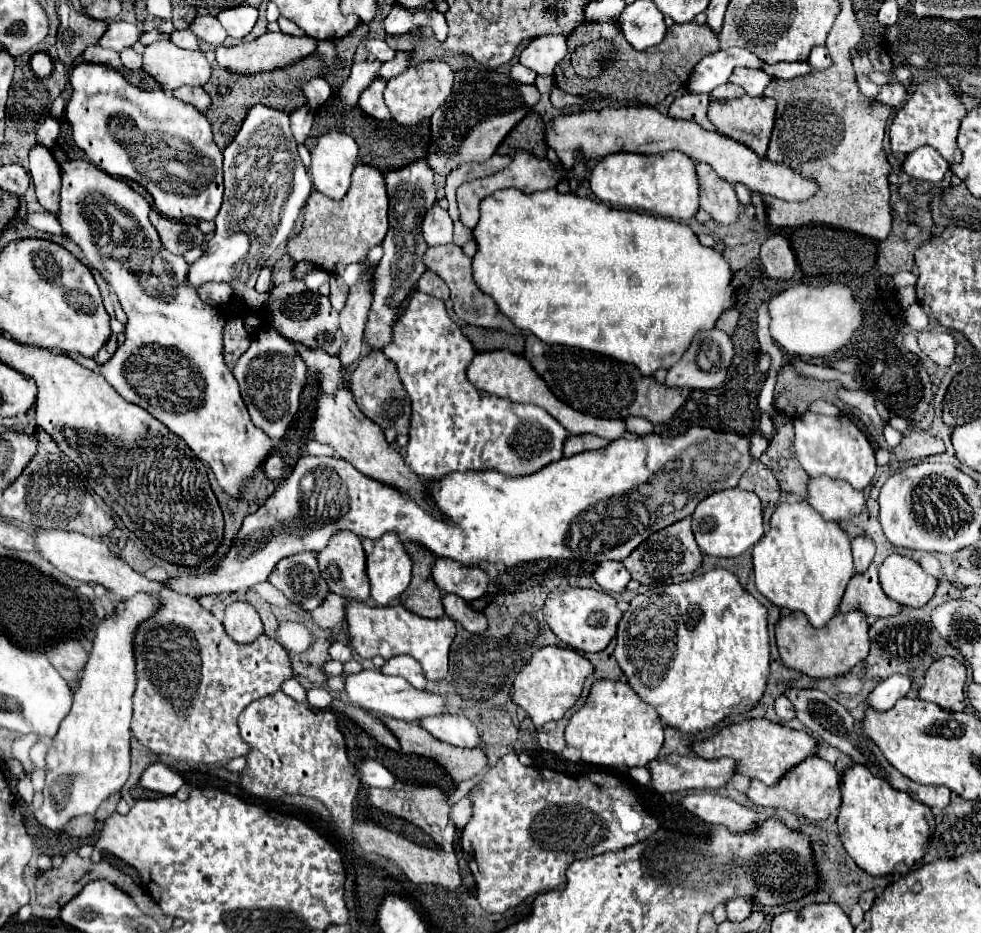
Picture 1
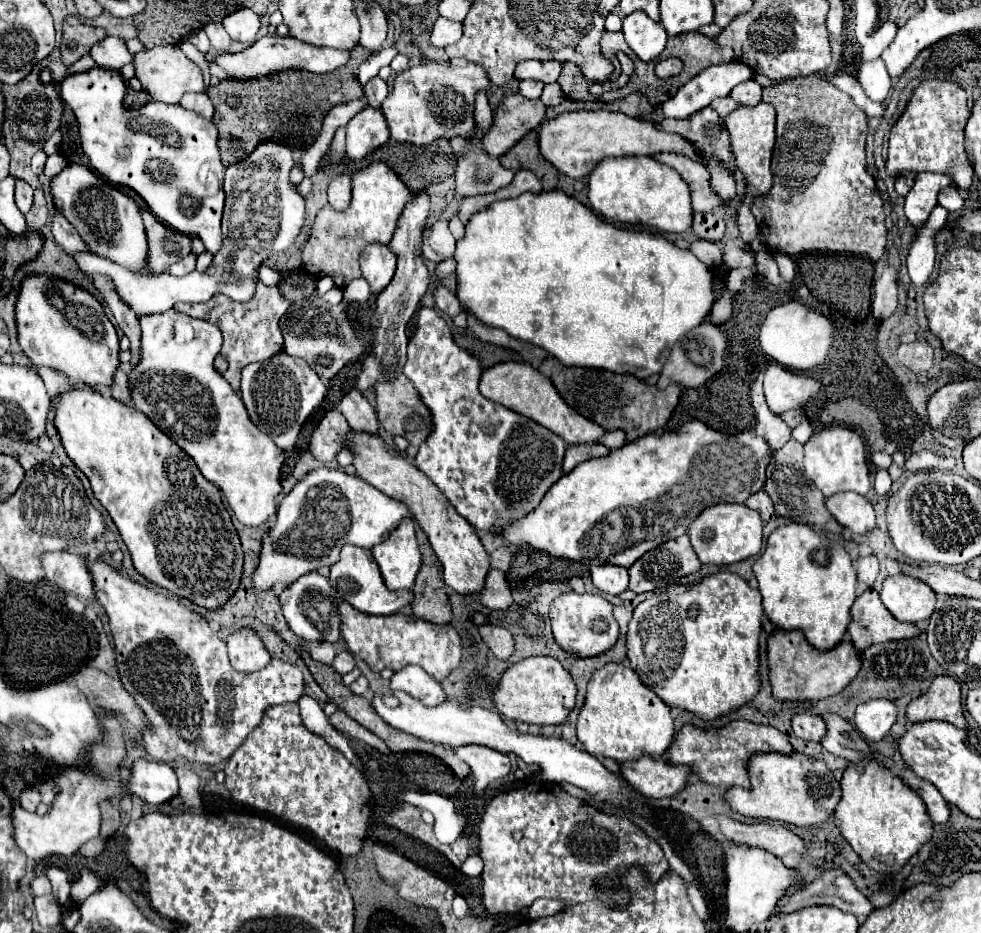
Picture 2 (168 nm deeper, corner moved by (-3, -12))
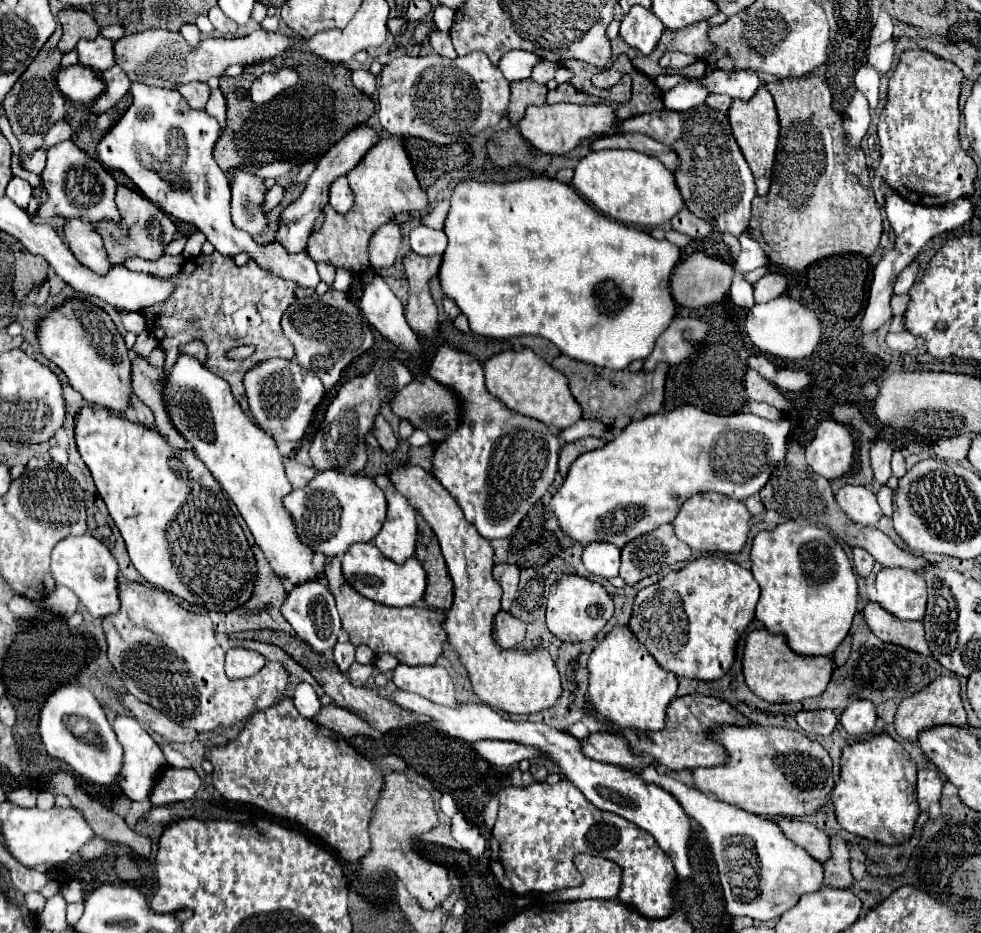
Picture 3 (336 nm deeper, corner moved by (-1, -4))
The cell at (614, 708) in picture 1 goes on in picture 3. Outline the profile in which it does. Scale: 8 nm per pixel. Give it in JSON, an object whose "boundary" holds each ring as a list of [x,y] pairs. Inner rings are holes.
{"boundary":[[[616,624],[604,640],[592,650],[588,660],[590,686],[588,700],[596,710],[600,730],[610,728],[636,728],[636,730],[662,730],[666,708],[676,696],[678,676],[666,672],[644,644],[638,642],[628,624]]]}

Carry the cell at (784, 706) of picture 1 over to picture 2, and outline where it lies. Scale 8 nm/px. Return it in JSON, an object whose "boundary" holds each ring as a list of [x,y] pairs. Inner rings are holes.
{"boundary":[[[796,714],[796,716],[792,716],[792,730],[798,738],[812,740],[812,742],[818,742],[826,732],[824,722],[814,714]]]}

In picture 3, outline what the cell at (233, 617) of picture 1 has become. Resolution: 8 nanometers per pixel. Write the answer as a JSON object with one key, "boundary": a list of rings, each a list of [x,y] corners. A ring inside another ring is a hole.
{"boundary":[[[232,648],[226,654],[226,676],[230,680],[248,678],[248,676],[254,676],[264,664],[266,660],[262,660],[258,652],[252,652],[246,648]]]}

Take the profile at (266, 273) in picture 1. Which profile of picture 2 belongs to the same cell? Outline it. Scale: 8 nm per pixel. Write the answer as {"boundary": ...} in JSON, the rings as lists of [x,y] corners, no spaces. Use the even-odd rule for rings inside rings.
{"boundary":[[[262,265],[259,268],[259,279],[267,286],[275,286],[278,285],[280,276],[275,270]]]}

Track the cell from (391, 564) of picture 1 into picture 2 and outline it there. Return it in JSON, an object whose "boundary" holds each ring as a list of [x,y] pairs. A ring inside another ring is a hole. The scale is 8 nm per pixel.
{"boundary":[[[400,522],[400,526],[384,542],[372,548],[372,556],[380,566],[388,590],[400,592],[412,588],[420,568],[420,552],[414,536],[414,522]]]}

